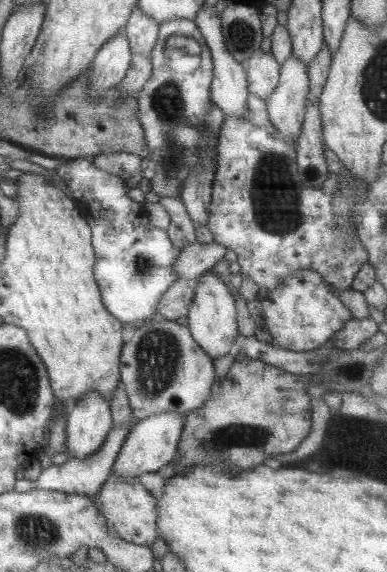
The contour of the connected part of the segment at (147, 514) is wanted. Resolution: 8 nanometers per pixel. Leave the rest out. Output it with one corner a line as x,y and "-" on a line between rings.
113,472
108,479
105,490
99,496
91,496
96,501
96,506
102,509
102,513
108,520
108,530
128,542
140,544
140,546
153,547
159,536
159,512
156,504
156,496
142,484
140,477
123,478

